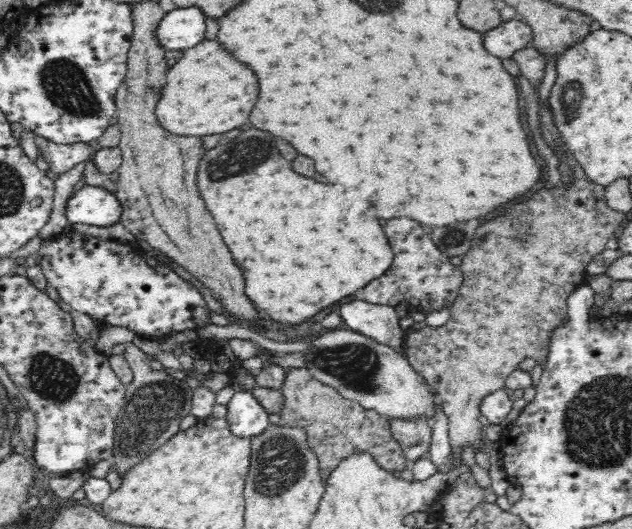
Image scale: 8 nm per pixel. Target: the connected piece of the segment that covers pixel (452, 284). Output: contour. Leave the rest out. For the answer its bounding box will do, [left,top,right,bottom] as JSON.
[362,218,463,314]

